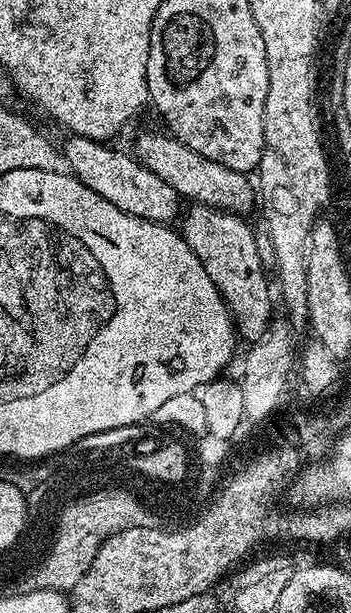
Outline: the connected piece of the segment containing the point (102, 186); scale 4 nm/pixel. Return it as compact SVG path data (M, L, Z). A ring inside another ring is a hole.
M67 136L66 146L61 146L60 152L64 158L64 165L74 178L84 187L96 191L112 207L120 207L128 215L136 215L136 219L145 221L156 221L159 223L170 223L179 216L180 198L178 192L160 175L152 175L148 167L138 164L137 160L129 152L121 153L118 149L109 149L109 144L101 141L92 141L87 137Z

